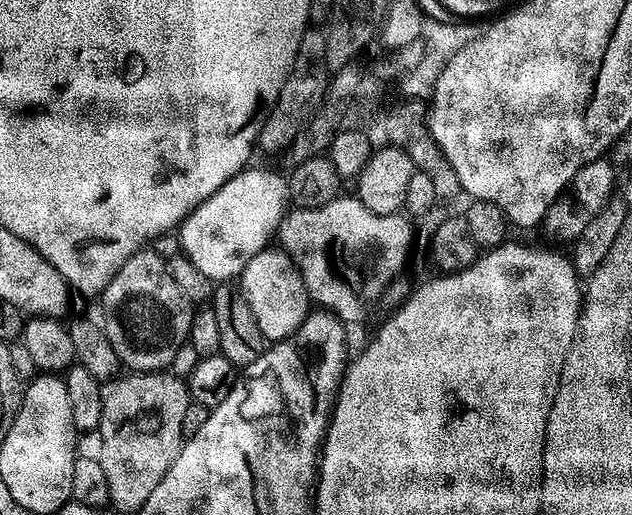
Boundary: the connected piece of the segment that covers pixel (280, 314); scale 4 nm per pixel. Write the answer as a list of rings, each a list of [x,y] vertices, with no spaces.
[[[266,249],[259,252],[241,271],[239,286],[245,292],[247,305],[259,321],[259,329],[266,341],[288,340],[299,329],[311,310],[311,300],[301,271],[292,256],[283,249]]]

